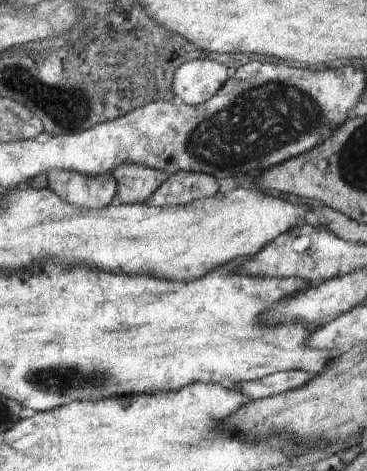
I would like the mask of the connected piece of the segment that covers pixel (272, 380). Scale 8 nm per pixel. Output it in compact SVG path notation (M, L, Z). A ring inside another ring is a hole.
M293 369L279 371L251 382L243 380L243 382L237 384L236 388L250 401L271 398L272 396L277 396L277 394L297 390L303 384L307 384L311 378L313 378L313 374L310 372Z

